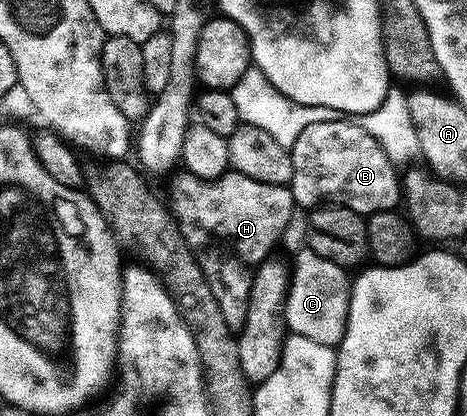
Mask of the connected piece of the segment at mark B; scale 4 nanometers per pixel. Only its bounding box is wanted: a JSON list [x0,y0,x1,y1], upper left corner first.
[290,118,402,217]

